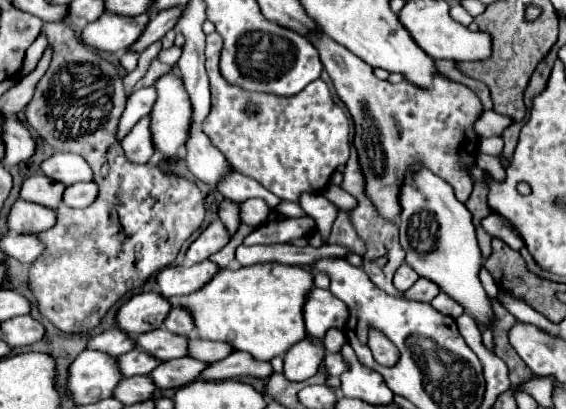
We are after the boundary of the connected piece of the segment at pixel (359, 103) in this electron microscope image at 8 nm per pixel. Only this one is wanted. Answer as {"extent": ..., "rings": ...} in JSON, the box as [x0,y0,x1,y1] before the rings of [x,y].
{"extent":[311,29,483,223],"rings":[[[321,29],[319,37],[311,43],[319,51],[321,63],[329,73],[339,99],[347,105],[353,117],[353,147],[357,149],[359,167],[365,179],[365,195],[375,205],[377,213],[391,223],[397,221],[401,213],[399,185],[403,185],[403,177],[415,161],[423,161],[431,173],[447,181],[453,187],[455,197],[465,203],[473,189],[467,167],[475,163],[479,143],[479,137],[473,131],[473,121],[483,111],[477,95],[445,75],[437,75],[437,83],[431,87],[417,87],[409,81],[381,81],[373,75],[373,67],[327,37]]]}

